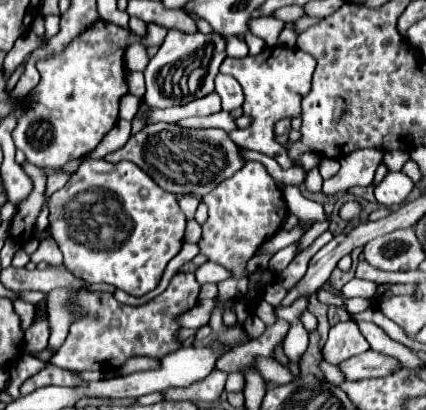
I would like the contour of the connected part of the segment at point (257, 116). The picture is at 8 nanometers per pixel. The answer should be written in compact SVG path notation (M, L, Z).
M265 47L263 53L259 53L257 57L243 57L243 59L233 59L227 57L221 65L221 73L227 73L231 77L235 77L243 91L245 91L245 103L243 103L243 111L245 115L253 117L253 123L249 129L237 129L231 131L229 137L247 151L259 151L265 153L269 157L273 157L281 169L289 169L293 163L285 151L283 145L275 143L273 139L273 125L279 119L293 119L301 115L301 99L311 91L311 77L315 71L315 59L301 51L301 49L289 49L289 47Z

